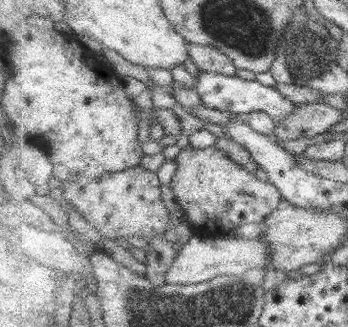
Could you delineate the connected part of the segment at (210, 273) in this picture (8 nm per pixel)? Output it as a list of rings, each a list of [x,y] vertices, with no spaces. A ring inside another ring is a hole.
[[[199,235],[193,236],[183,245],[170,271],[164,275],[164,280],[171,285],[191,285],[211,281],[218,275],[244,274],[252,269],[267,269],[270,262],[270,247],[266,241],[259,237],[254,239],[234,237],[220,237],[201,239]]]

